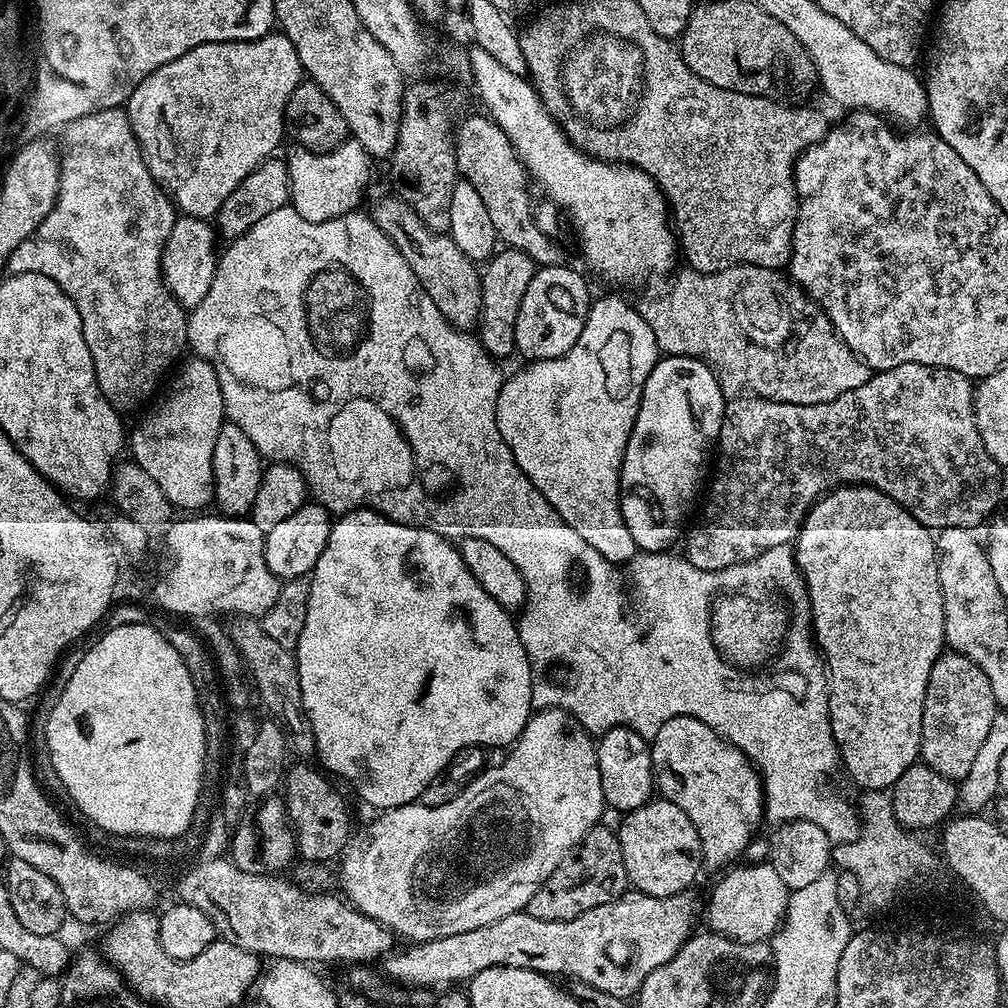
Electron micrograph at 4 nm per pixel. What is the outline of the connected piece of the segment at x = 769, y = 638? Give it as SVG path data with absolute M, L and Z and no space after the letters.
M721 595L711 611L712 641L721 656L741 670L756 670L767 665L779 653L790 623L790 612L785 605L783 608L780 604L763 604L752 596L755 595Z

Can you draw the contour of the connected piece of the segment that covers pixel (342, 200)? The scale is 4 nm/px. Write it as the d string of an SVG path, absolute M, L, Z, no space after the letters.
M355 138L345 140L333 152L308 152L299 146L293 149L286 156L290 206L306 222L326 222L361 207L364 191L372 180L374 160Z

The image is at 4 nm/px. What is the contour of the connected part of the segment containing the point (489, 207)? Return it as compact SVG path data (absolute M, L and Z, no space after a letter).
M487 115L468 116L461 124L457 123L454 128L454 151L456 154L456 171L474 190L478 190L486 211L490 213L490 222L494 222L497 241L509 248L522 250L522 254L529 256L538 266L561 263L560 248L554 241L548 240L548 236L536 225L536 216L532 213L532 196L528 193L530 181L527 172L520 165L516 157L510 138L492 121Z

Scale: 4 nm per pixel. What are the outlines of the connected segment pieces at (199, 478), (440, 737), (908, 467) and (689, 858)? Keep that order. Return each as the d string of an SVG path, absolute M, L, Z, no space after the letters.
M193 358L185 359L179 365L180 373L176 377L171 377L172 385L168 388L168 393L164 396L164 401L130 432L130 452L131 459L154 482L158 482L158 490L166 494L173 509L188 508L184 510L204 510L207 504L211 505L214 500L214 485L212 483L212 451L214 450L215 435L211 431L204 429L204 420L212 420L218 416L218 406L222 405L222 392L218 382L218 374L209 360Z
M356 508L352 512L343 513L333 523L326 550L322 550L322 558L318 558L312 568L308 585L310 606L306 606L306 626L302 630L302 638L298 638L294 655L298 666L298 682L302 682L304 713L308 716L316 739L316 756L333 777L341 776L346 783L352 784L353 790L370 807L387 810L417 803L422 790L426 790L426 786L430 786L430 782L434 782L434 778L438 778L464 748L491 750L503 744L511 746L524 733L524 727L534 715L534 680L528 677L534 672L532 659L526 654L526 646L522 646L520 629L513 613L494 602L494 598L490 598L490 594L478 586L478 578L470 574L466 562L462 562L459 547L449 537L439 536L434 530L411 528L387 520L382 513L372 508Z
M928 365L894 366L885 372L869 375L867 382L862 386L849 392L843 392L838 398L825 404L783 404L773 400L761 400L749 394L741 394L729 399L724 405L718 455L715 460L716 477L713 478L712 485L708 488L708 501L704 504L704 513L701 514L700 521L693 526L688 541L686 541L686 536L683 541L683 544L685 543L684 549L682 549L683 555L695 568L707 572L732 570L745 562L757 559L760 553L767 551L768 548L783 544L791 545L797 534L800 533L800 526L807 518L808 511L811 510L813 504L821 496L826 496L834 489L843 488L850 484L867 484L869 488L877 488L882 494L894 498L894 502L902 505L918 523L926 525L930 530L942 528L975 529L976 524L982 523L981 525L983 525L993 515L991 512L995 510L996 503L1000 500L1000 472L1002 472L1002 468L1001 465L994 462L994 458L990 458L990 454L986 454L982 434L978 434L973 381L954 370L931 368Z
M653 798L632 812L623 813L618 835L629 885L635 891L654 898L670 898L689 891L688 887L702 872L702 842L694 822L686 818L686 810L678 810L674 802Z

